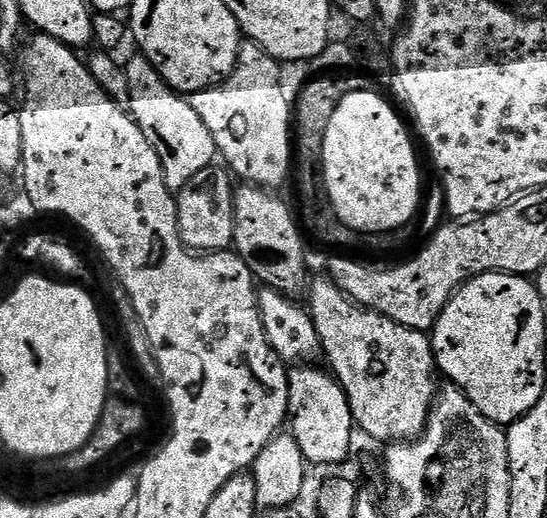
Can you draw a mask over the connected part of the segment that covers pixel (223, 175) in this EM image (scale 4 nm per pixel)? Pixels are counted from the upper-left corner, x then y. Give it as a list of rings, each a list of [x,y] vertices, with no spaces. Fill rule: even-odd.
[[[213,163],[208,169],[197,171],[185,187],[177,193],[177,219],[179,220],[179,234],[183,244],[192,251],[204,253],[218,253],[232,248],[235,240],[235,190],[236,182],[232,174],[222,164]]]

